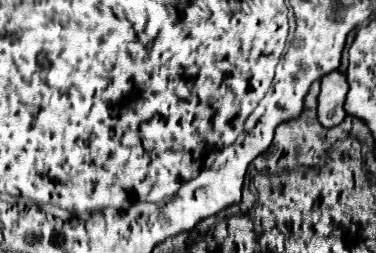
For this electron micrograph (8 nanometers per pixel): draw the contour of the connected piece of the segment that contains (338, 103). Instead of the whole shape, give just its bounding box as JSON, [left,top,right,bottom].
[318,71,348,127]

